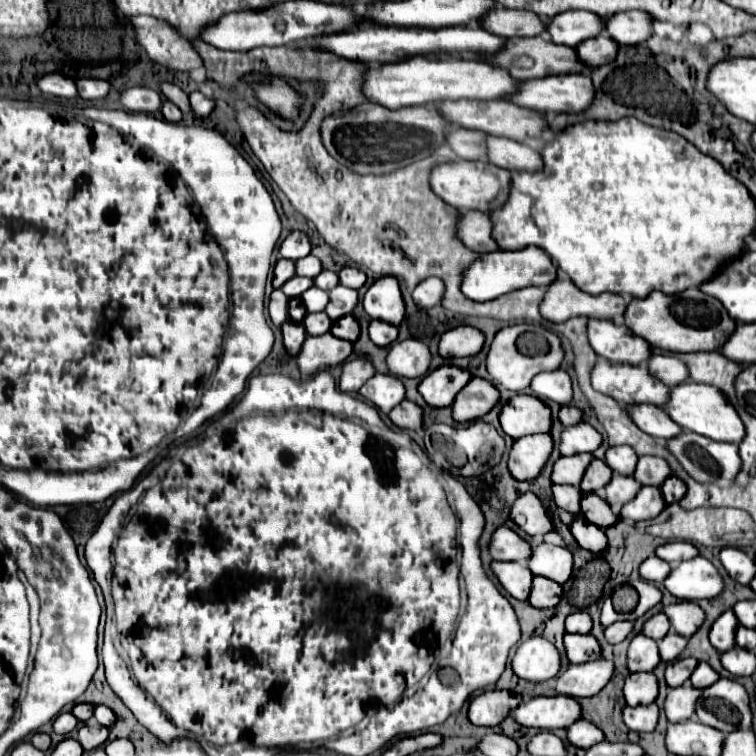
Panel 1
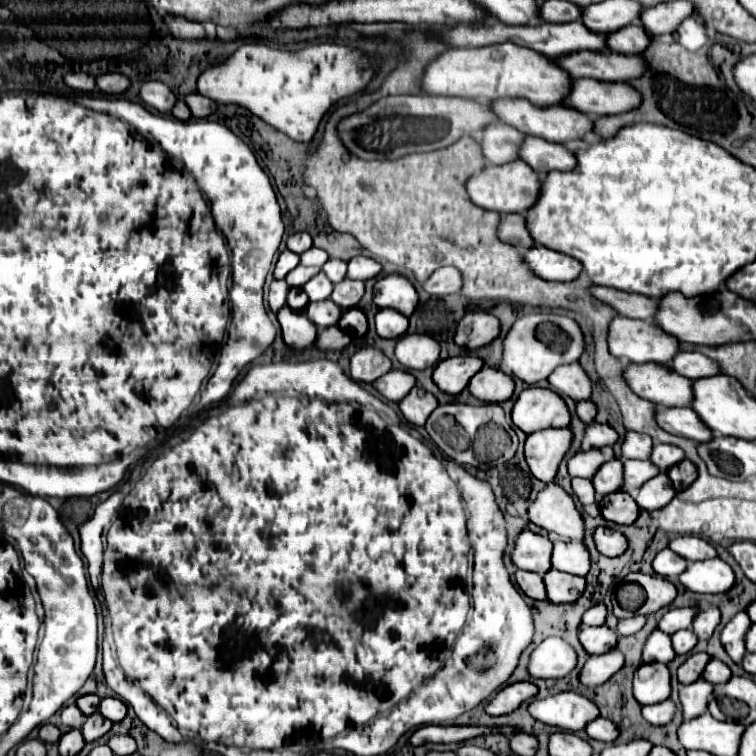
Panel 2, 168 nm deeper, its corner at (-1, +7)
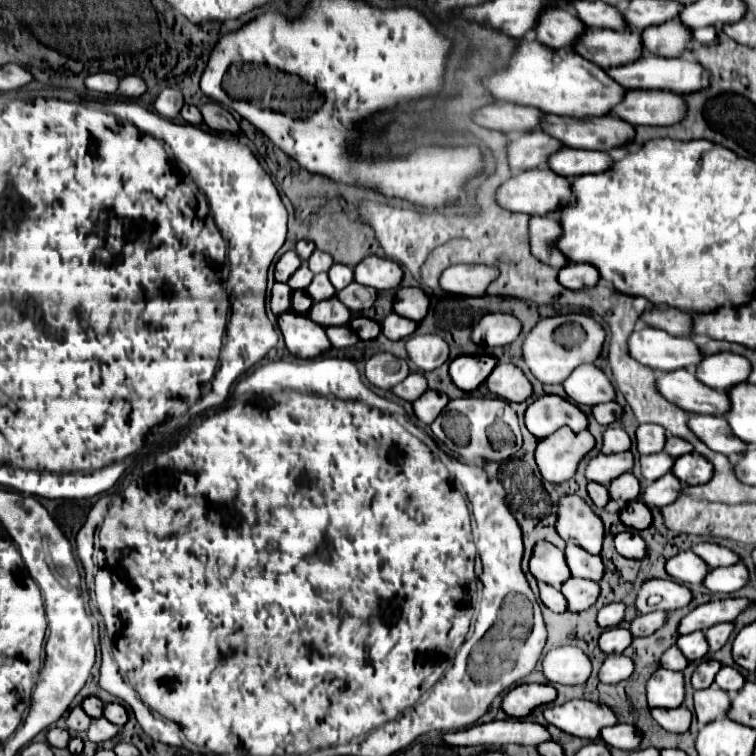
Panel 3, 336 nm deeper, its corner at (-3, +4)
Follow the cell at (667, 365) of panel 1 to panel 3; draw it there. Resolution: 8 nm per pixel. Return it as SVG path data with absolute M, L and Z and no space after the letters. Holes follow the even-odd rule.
M722 352L706 356L696 368L696 378L714 390L728 390L732 384L746 382L748 372L750 362L744 356Z

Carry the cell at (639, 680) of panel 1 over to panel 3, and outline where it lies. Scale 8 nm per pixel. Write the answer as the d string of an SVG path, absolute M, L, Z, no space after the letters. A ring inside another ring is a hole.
M658 668L646 682L646 698L650 708L676 708L684 700L682 672Z

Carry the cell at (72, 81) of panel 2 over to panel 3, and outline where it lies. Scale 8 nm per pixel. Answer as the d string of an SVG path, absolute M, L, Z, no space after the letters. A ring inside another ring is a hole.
M92 74L84 80L84 84L88 90L112 94L118 88L118 76L114 76L114 74Z

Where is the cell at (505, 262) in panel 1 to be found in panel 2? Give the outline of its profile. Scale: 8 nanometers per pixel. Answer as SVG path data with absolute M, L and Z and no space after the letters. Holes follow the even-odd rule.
M542 245L530 249L526 253L526 261L530 269L534 269L534 273L546 281L574 281L582 271L580 261Z

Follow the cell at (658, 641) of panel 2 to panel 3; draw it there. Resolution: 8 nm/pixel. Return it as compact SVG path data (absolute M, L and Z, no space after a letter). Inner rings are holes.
M670 646L662 656L660 656L660 666L668 668L668 670L684 670L688 664L688 660L684 658L684 654L678 650L678 646Z

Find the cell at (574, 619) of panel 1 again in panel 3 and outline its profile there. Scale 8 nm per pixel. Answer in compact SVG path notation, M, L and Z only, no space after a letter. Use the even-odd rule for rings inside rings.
M612 602L612 604L606 604L600 612L598 612L598 624L602 628L612 628L612 626L618 626L622 616L624 616L624 610L626 606L620 604L620 602Z

